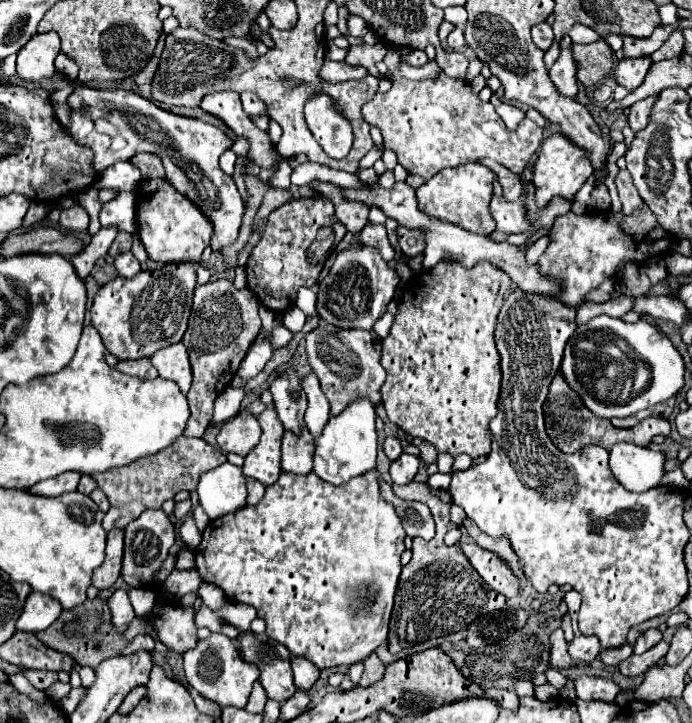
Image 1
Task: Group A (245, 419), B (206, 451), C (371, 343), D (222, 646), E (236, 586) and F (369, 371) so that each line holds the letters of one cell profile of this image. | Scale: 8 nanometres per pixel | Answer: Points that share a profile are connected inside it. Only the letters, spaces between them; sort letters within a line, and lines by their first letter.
A
B
C F
D
E

